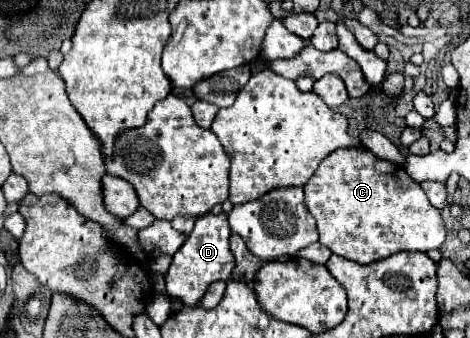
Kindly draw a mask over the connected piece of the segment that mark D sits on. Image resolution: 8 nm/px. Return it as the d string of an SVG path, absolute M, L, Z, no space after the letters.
M207 213L197 217L195 229L183 243L183 247L173 255L173 261L169 265L165 283L167 283L167 293L173 297L179 297L183 303L189 307L197 305L199 299L203 297L205 289L213 281L229 281L231 279L231 269L235 265L235 259L229 251L229 221L225 213Z

